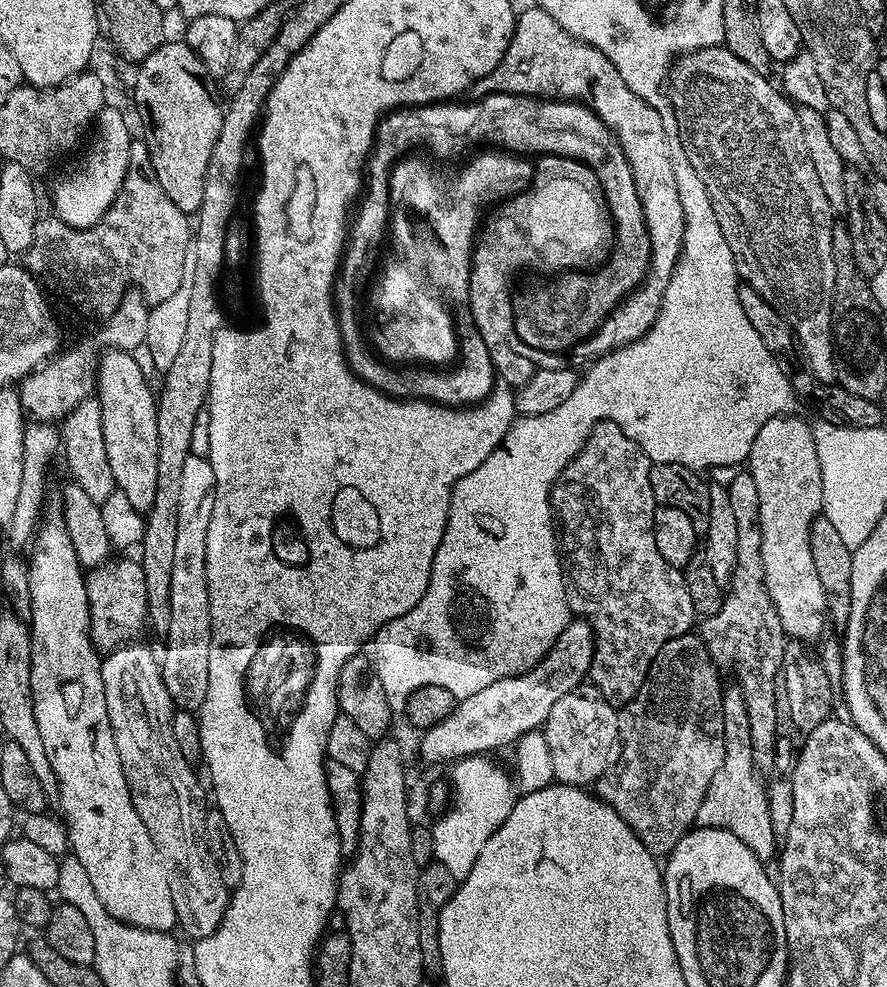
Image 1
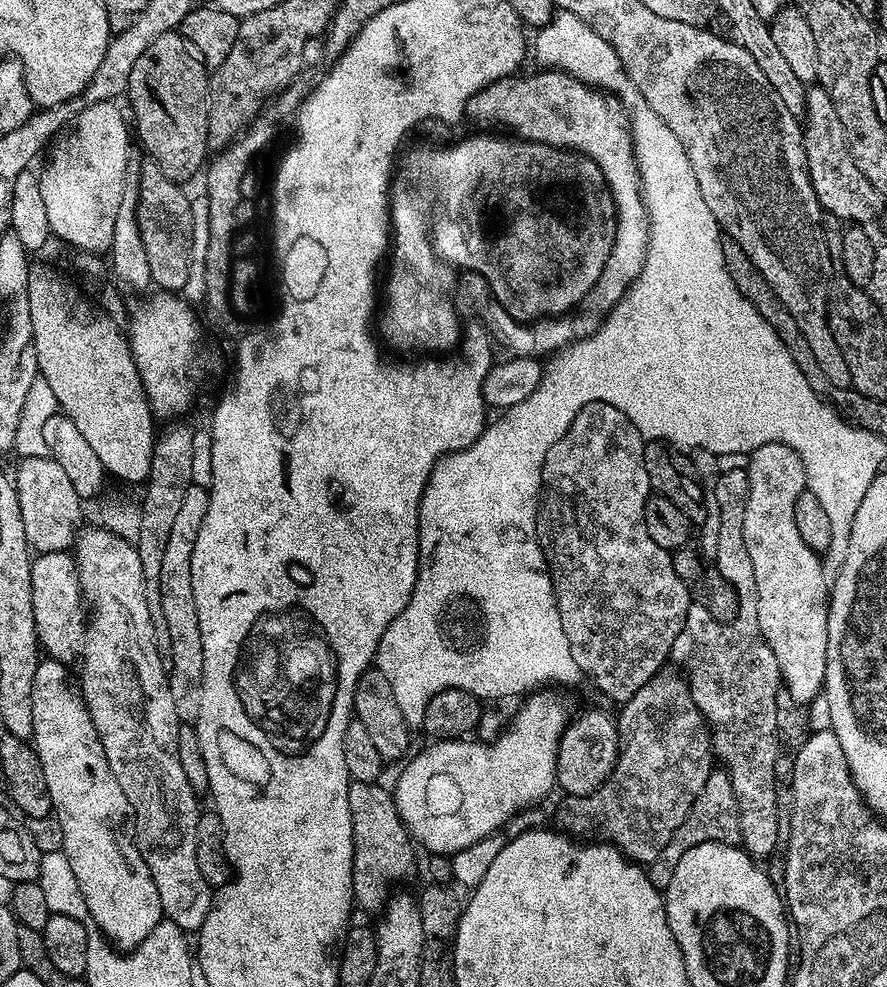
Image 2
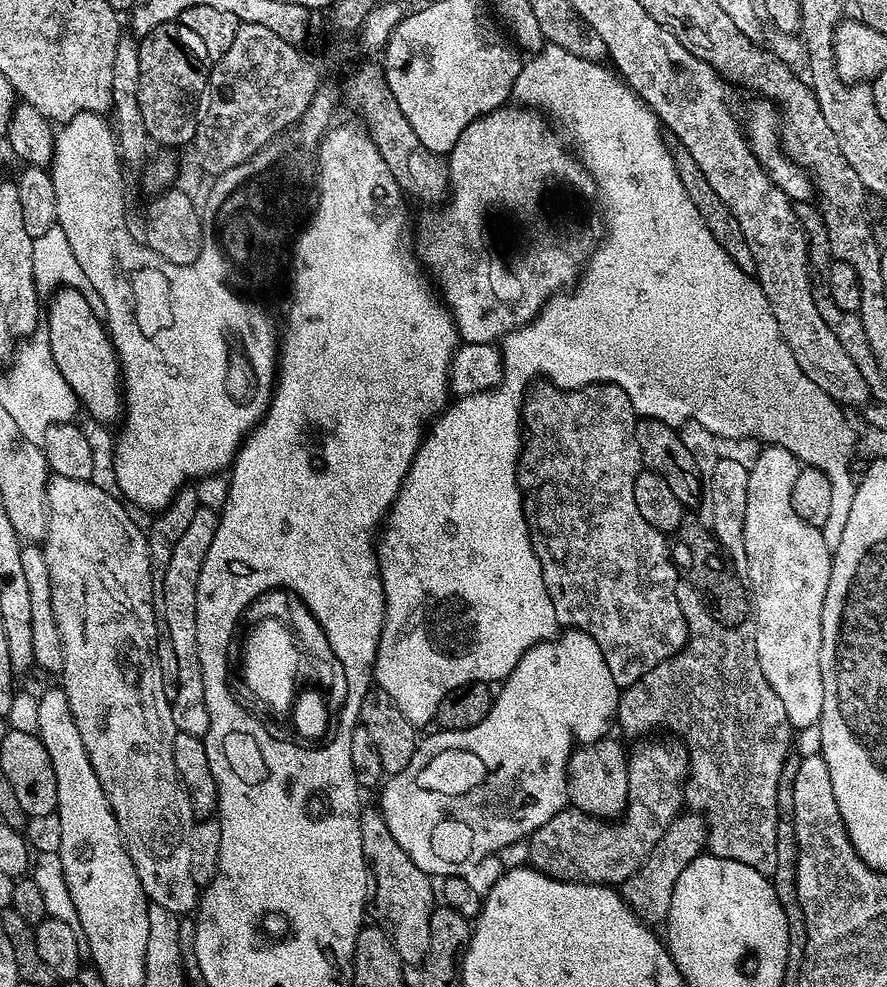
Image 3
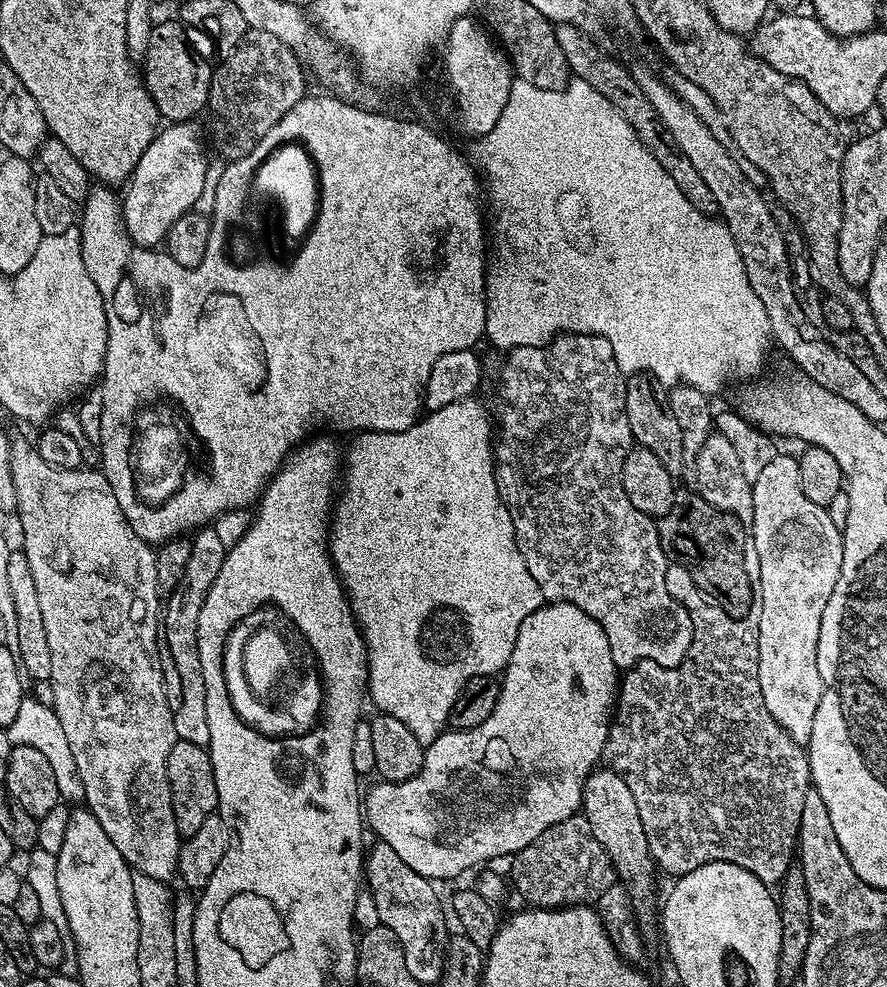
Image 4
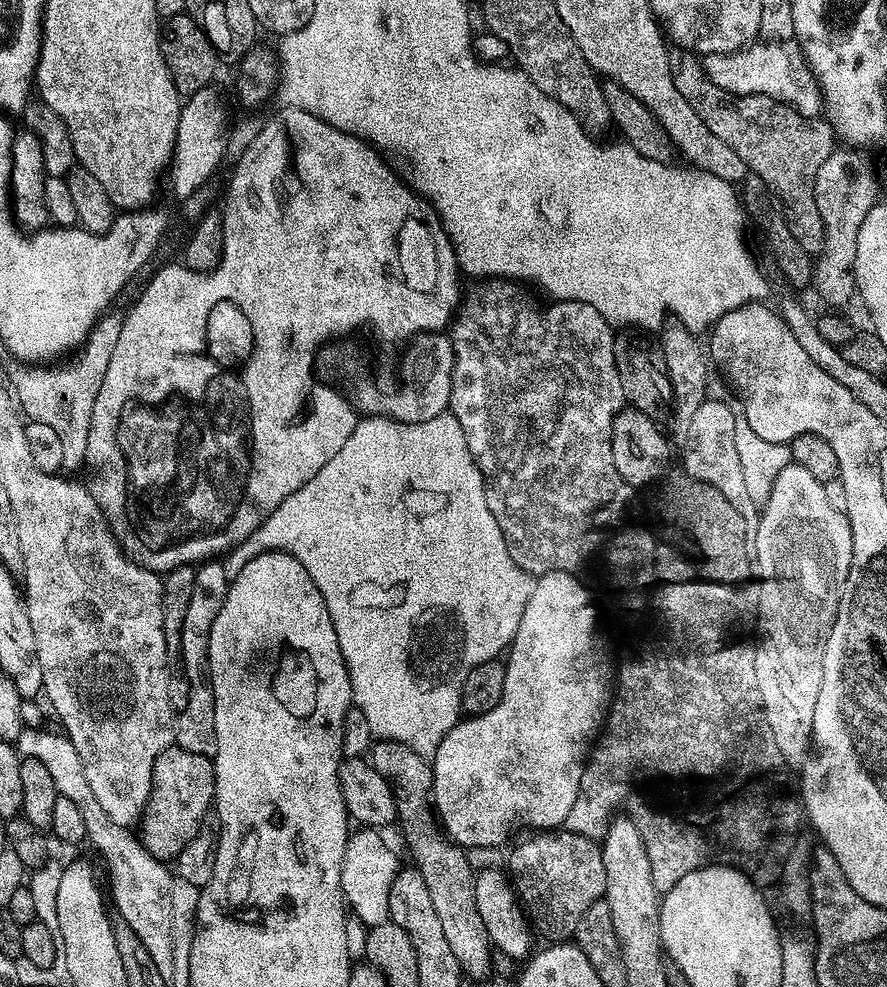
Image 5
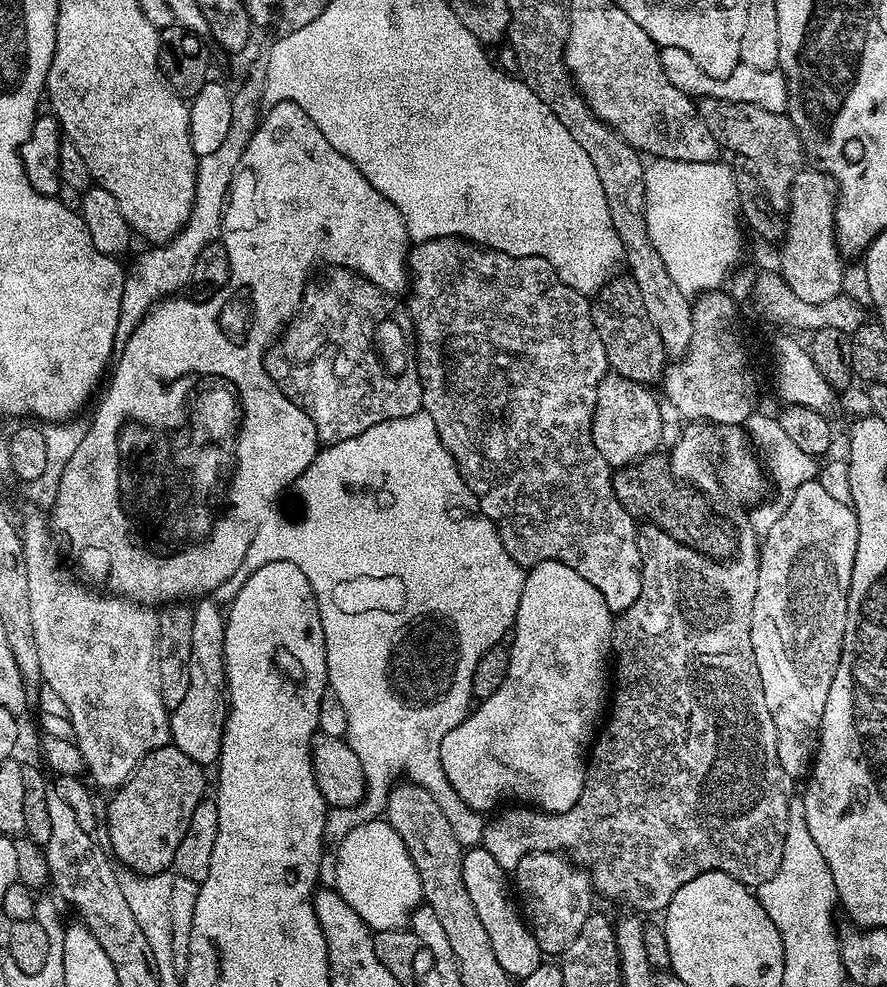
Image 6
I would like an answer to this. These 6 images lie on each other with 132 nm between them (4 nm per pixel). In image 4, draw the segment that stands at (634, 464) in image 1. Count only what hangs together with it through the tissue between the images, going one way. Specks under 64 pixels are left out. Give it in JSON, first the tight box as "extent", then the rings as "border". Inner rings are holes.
{"extent":[494,332,692,669],"border":[[[591,332],[561,334],[539,348],[514,348],[507,353],[505,360],[508,361],[500,372],[500,424],[498,420],[498,435],[494,440],[496,481],[500,497],[512,515],[516,545],[526,562],[526,570],[530,570],[534,582],[538,582],[545,601],[573,604],[586,610],[590,618],[600,623],[602,630],[606,630],[606,638],[610,638],[610,654],[614,654],[617,669],[633,668],[643,660],[658,662],[658,666],[663,668],[678,667],[688,657],[692,645],[692,619],[688,611],[668,592],[666,570],[670,561],[660,545],[657,521],[642,514],[642,510],[634,510],[622,486],[622,462],[634,447],[634,441],[630,422],[626,418],[626,376],[620,371],[616,352],[610,346],[608,337],[594,336]]]}

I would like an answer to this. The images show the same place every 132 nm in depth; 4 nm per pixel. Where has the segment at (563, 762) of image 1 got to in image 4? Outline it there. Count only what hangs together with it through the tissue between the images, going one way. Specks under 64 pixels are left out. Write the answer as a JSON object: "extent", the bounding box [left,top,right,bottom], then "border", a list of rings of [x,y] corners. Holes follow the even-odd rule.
{"extent":[582,767,658,925],"border":[[[597,767],[588,775],[584,784],[584,803],[582,814],[586,822],[590,822],[590,830],[594,838],[598,838],[598,846],[606,850],[610,862],[614,866],[619,883],[627,888],[637,921],[641,925],[657,923],[658,912],[652,909],[652,886],[658,877],[655,860],[652,859],[652,847],[648,844],[646,830],[642,826],[642,814],[638,814],[638,802],[634,802],[634,794],[630,794],[630,786],[613,768]]]}

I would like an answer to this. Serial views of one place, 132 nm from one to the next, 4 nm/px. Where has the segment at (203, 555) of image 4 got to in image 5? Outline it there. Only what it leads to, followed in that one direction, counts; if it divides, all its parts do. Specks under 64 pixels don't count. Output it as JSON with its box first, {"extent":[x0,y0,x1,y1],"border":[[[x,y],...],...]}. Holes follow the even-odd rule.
{"extent":[175,562,229,757],"border":[[[204,562],[196,568],[194,590],[190,597],[190,606],[186,606],[186,616],[182,618],[180,635],[180,657],[184,660],[184,673],[188,679],[188,697],[186,706],[175,713],[175,747],[190,750],[190,754],[202,754],[215,757],[218,750],[218,738],[214,730],[214,694],[208,680],[208,651],[210,650],[210,630],[214,627],[214,618],[222,610],[222,602],[228,593],[229,580],[223,563]]]}

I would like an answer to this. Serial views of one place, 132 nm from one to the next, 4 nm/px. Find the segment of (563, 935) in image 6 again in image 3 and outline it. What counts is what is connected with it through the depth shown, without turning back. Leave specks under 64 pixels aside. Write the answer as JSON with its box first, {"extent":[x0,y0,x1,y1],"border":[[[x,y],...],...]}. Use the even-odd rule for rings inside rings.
{"extent":[527,738,688,886],"border":[[[644,738],[639,741],[640,744],[628,758],[628,804],[624,808],[624,815],[619,818],[601,818],[591,816],[582,810],[574,807],[566,807],[558,814],[554,814],[554,818],[550,818],[550,822],[546,822],[542,826],[538,826],[538,830],[534,830],[532,835],[527,837],[529,842],[529,858],[527,863],[531,867],[536,868],[542,874],[553,876],[555,880],[563,880],[569,884],[606,884],[609,886],[619,886],[624,883],[626,878],[630,878],[630,874],[634,874],[646,862],[646,858],[650,858],[650,850],[654,850],[654,846],[658,846],[658,842],[662,839],[662,834],[666,834],[666,830],[671,826],[673,820],[681,815],[684,803],[684,781],[688,778],[688,752],[683,743],[679,739],[672,740],[652,740],[656,738]]]}

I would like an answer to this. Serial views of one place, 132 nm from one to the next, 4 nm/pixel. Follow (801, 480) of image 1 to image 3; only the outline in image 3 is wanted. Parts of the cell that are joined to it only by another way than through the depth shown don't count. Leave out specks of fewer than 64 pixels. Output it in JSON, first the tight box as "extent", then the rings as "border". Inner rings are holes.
{"extent":[744,446,832,729],"border":[[[775,446],[761,447],[758,460],[754,466],[748,470],[748,485],[746,486],[746,518],[744,519],[744,549],[746,550],[746,584],[750,589],[750,612],[756,616],[756,636],[754,635],[754,647],[756,657],[762,666],[762,674],[766,674],[766,682],[778,694],[778,699],[782,701],[782,706],[786,706],[786,718],[792,723],[793,729],[800,728],[815,729],[820,723],[822,714],[822,702],[824,701],[824,687],[822,686],[822,666],[820,665],[820,655],[822,654],[822,602],[826,602],[826,586],[830,586],[830,570],[832,569],[832,553],[830,540],[823,535],[821,529],[810,526],[794,514],[794,506],[790,502],[792,493],[792,483],[794,478],[798,478],[802,465],[790,450]]]}

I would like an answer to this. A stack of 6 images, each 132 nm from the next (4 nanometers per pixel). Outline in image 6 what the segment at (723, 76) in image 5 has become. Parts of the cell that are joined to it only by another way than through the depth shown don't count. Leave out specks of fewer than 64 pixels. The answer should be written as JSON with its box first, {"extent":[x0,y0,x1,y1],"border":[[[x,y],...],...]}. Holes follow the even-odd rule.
{"extent":[660,46,788,113],"border":[[[678,46],[660,48],[660,61],[666,78],[670,78],[670,82],[674,82],[678,90],[682,90],[690,97],[709,96],[719,100],[762,106],[771,112],[787,113],[788,111],[788,84],[779,70],[767,72],[766,70],[754,70],[754,66],[740,64],[734,70],[734,74],[726,78],[710,78],[710,74],[706,74],[706,70],[702,70],[702,66],[698,66],[698,62],[694,62],[694,58],[686,54],[686,50],[678,50]]]}

